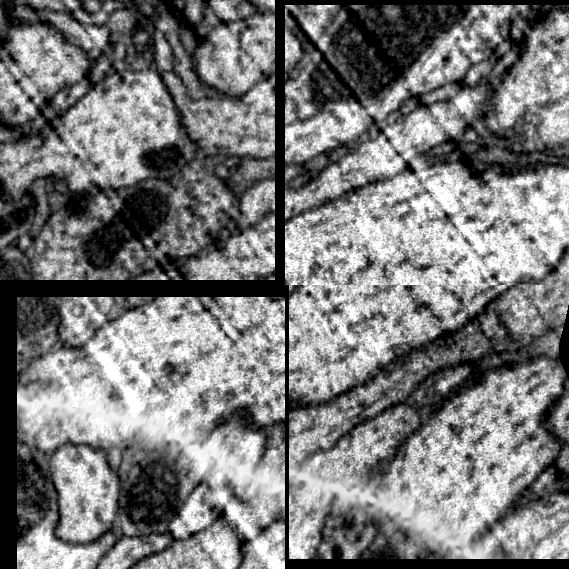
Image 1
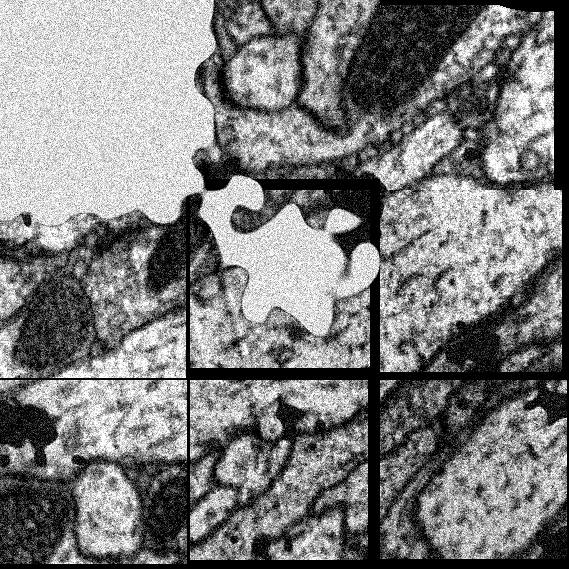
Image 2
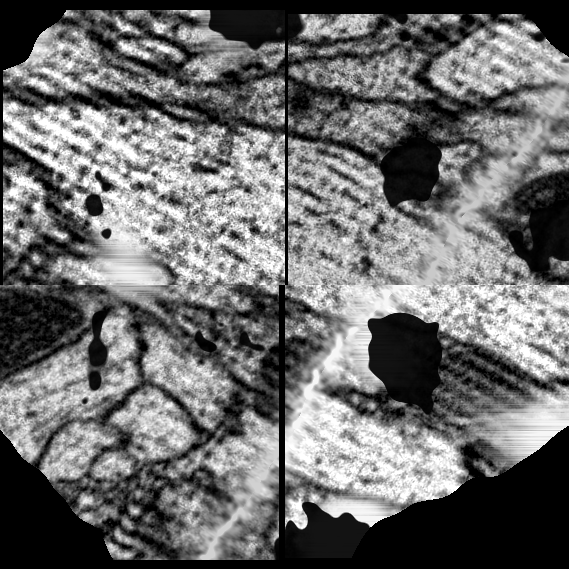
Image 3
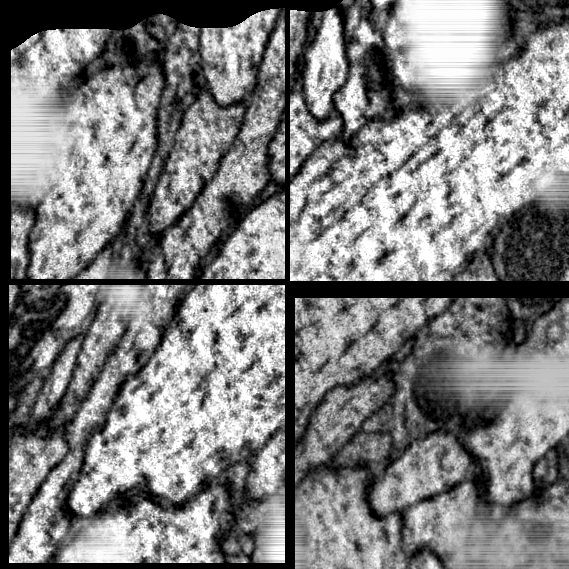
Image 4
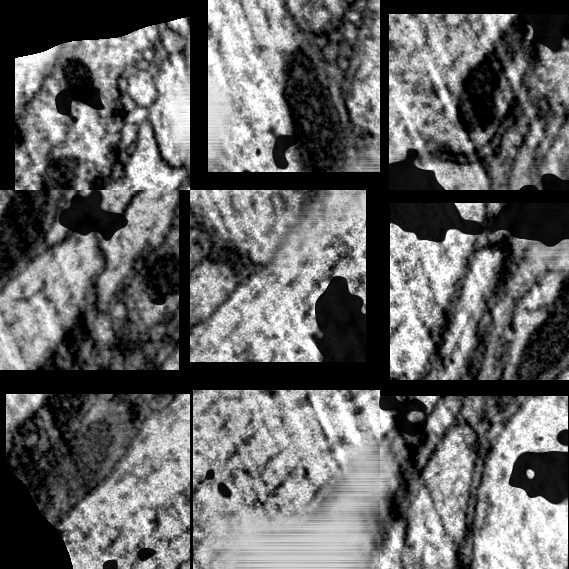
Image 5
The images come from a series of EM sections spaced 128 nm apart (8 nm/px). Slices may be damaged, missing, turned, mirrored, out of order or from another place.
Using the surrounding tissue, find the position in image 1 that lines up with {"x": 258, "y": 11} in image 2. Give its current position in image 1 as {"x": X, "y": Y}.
{"x": 217, "y": 0}

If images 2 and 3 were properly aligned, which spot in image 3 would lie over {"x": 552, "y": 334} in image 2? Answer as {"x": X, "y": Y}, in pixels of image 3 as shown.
{"x": 125, "y": 44}

